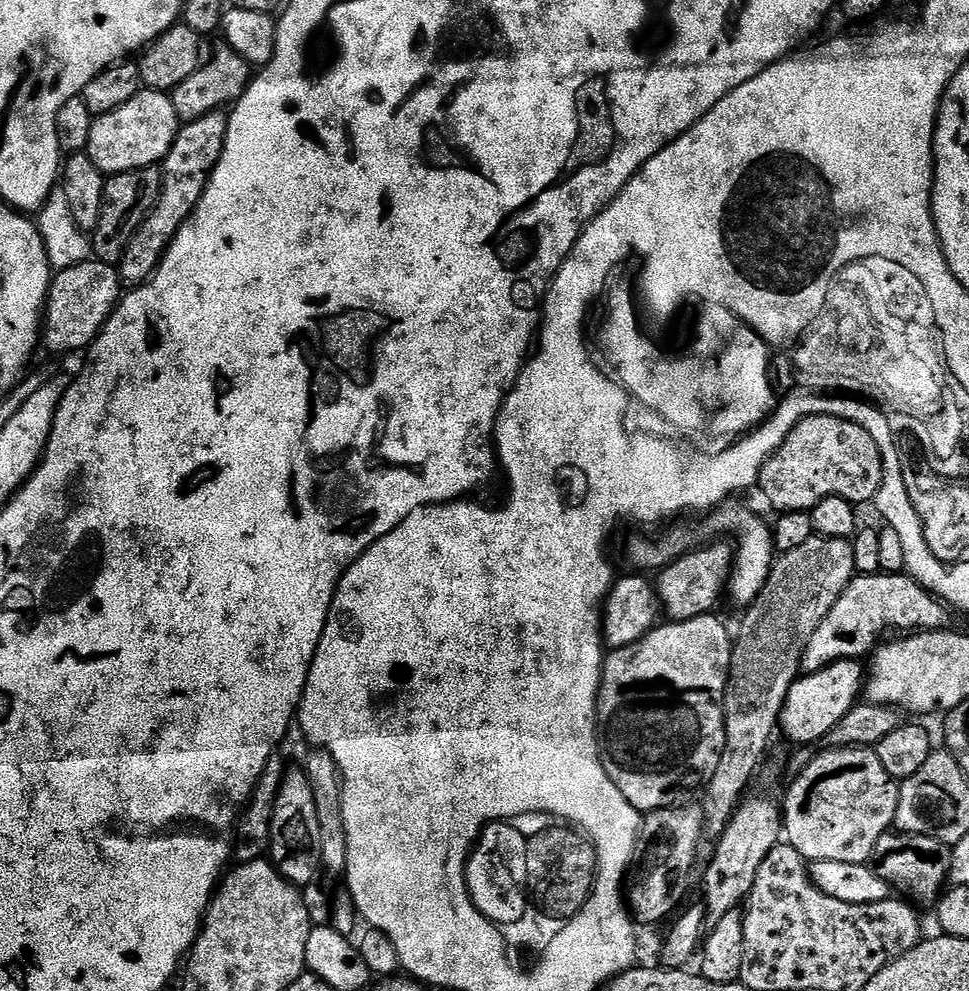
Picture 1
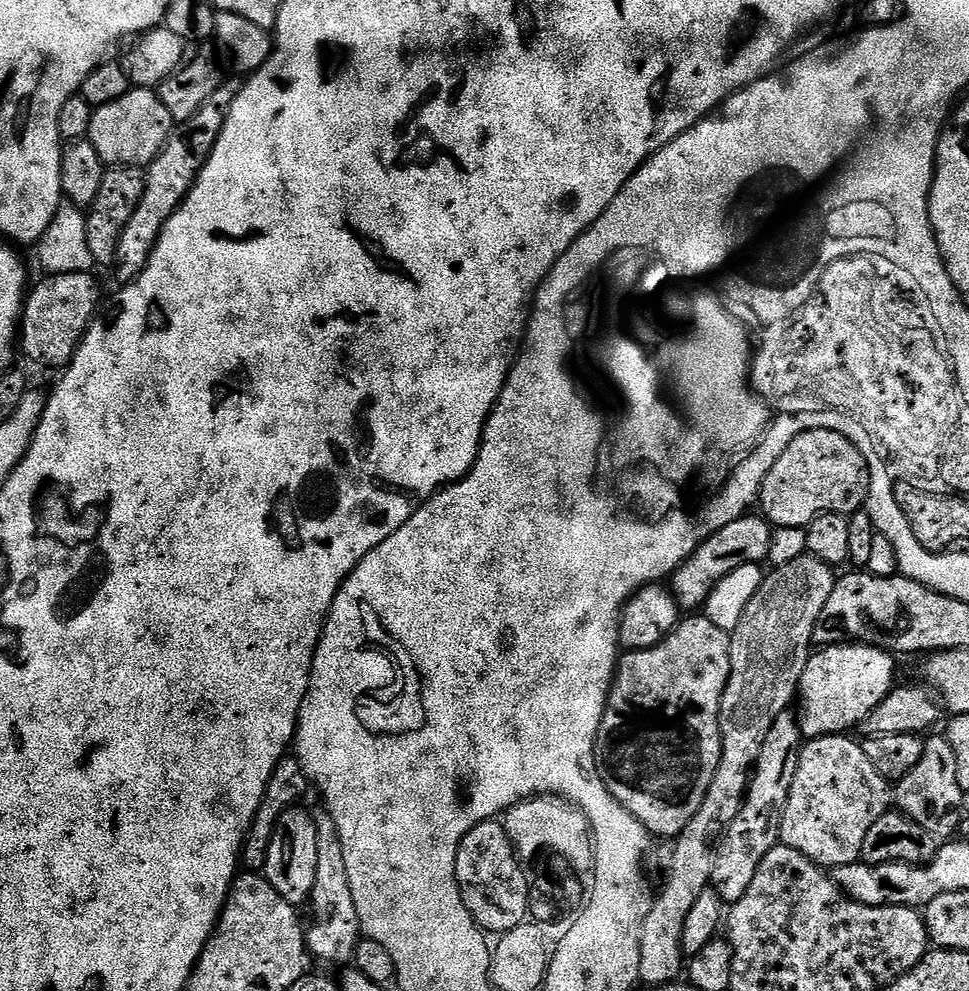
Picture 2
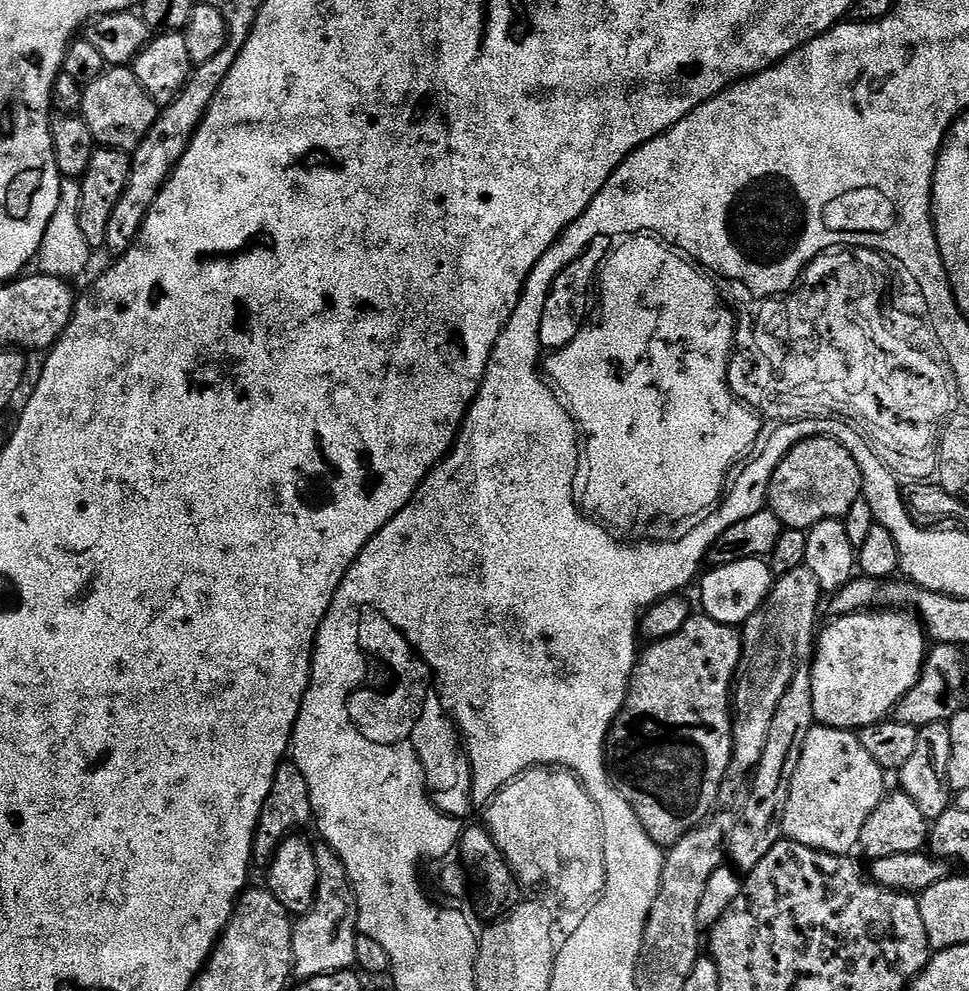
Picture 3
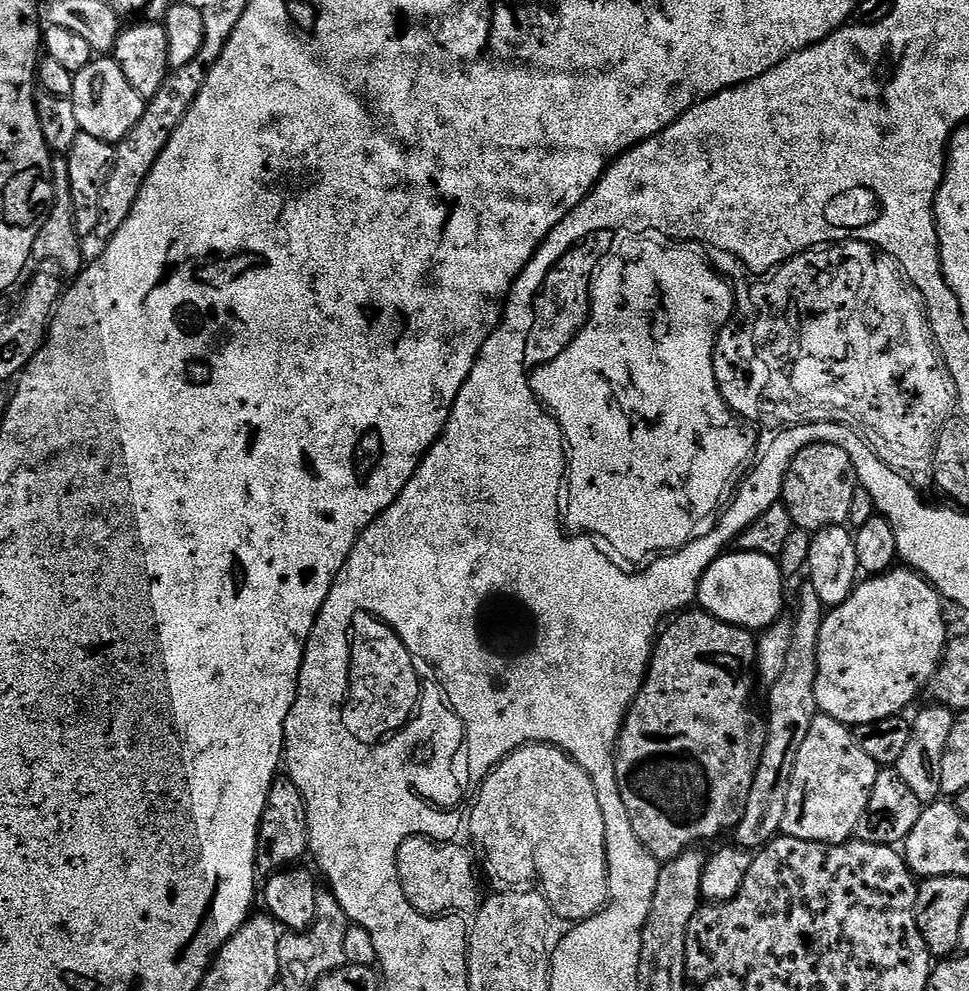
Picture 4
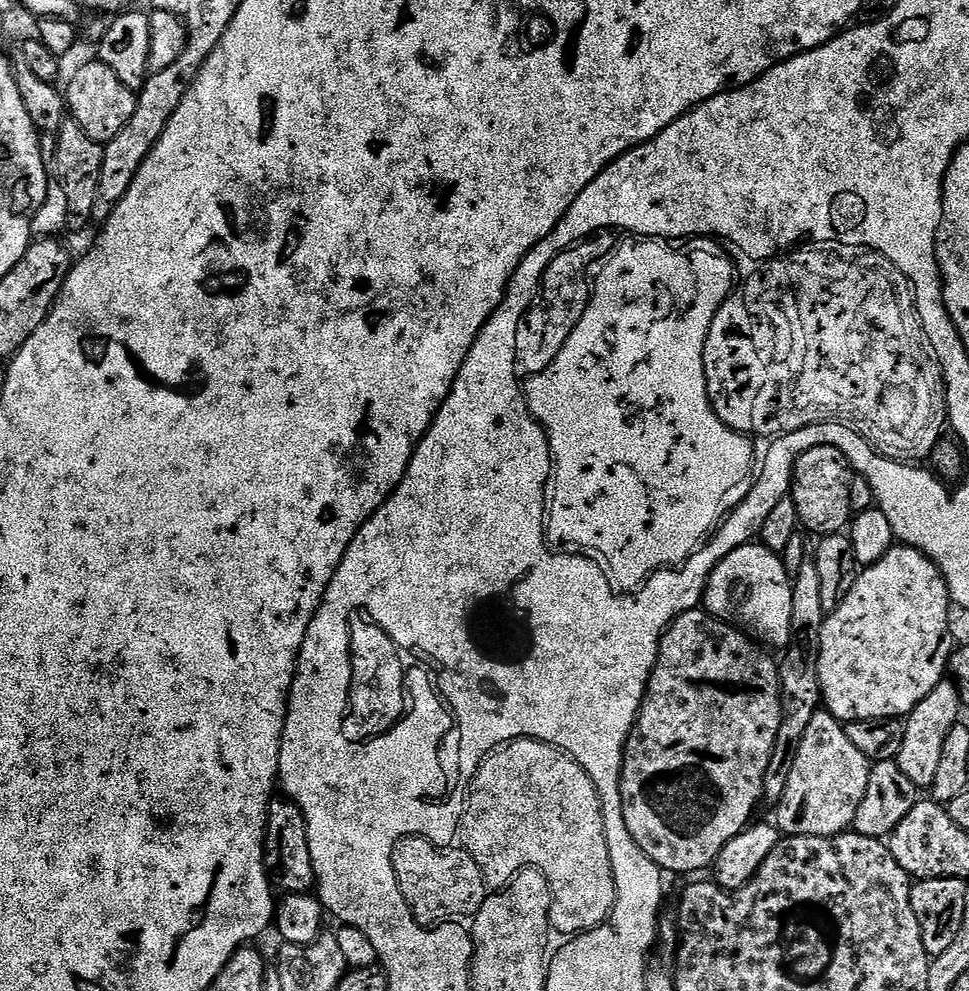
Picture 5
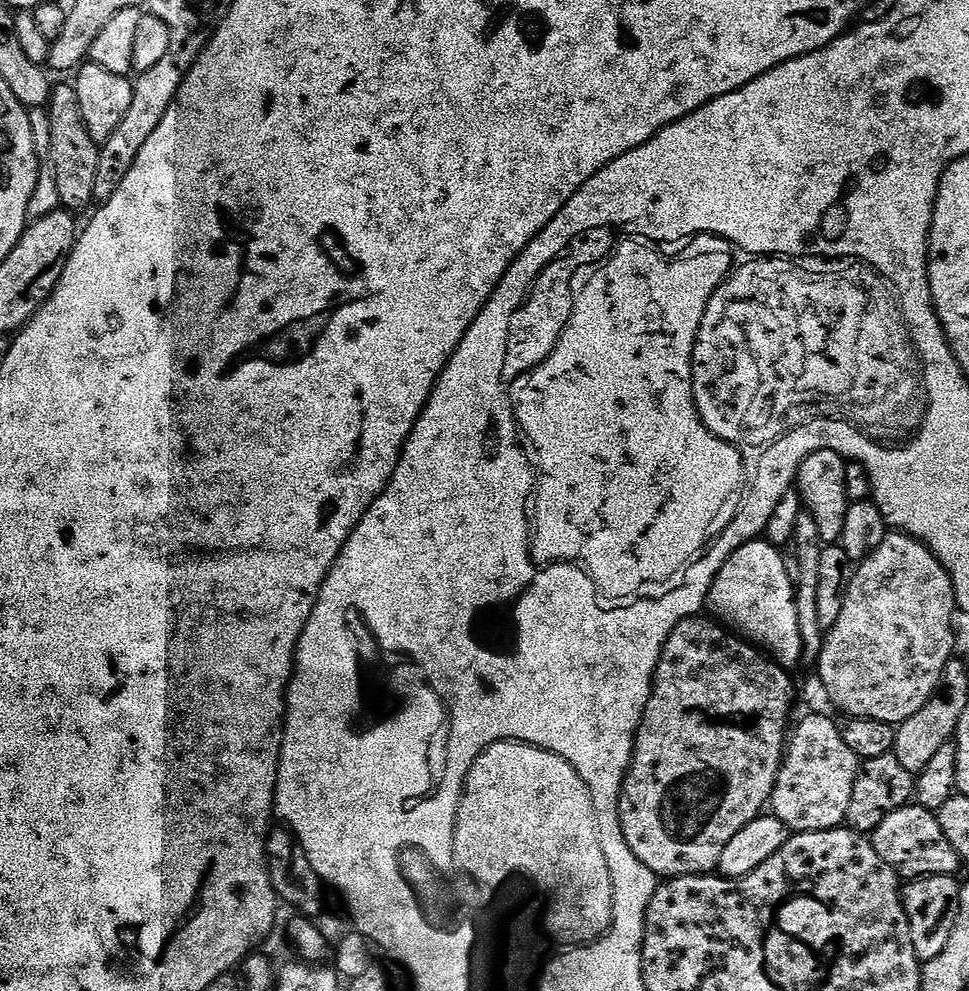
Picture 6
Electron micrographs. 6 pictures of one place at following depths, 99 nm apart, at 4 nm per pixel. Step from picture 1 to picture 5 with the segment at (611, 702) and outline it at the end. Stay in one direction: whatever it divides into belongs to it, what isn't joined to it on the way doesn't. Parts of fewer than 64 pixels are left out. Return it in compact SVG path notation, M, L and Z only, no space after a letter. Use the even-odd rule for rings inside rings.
M707 610L683 612L660 639L660 653L656 659L656 669L648 683L640 712L636 715L636 724L628 736L624 747L624 765L622 766L622 814L626 814L626 827L638 846L665 873L700 872L703 868L711 869L715 865L718 854L739 832L743 832L753 819L752 811L756 803L761 803L764 795L764 779L766 766L770 766L770 758L774 754L774 746L778 742L778 726L782 726L784 698L780 694L780 665L767 656L769 653L751 636L744 635L738 628L733 628L725 620L712 616Z

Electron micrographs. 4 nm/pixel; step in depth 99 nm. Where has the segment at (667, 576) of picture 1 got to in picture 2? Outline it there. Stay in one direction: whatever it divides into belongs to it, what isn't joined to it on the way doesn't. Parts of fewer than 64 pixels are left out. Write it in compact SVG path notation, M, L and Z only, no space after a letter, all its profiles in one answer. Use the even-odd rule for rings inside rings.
M752 515L740 516L734 522L722 526L722 530L713 532L712 536L702 541L698 550L694 550L694 554L690 554L690 558L686 558L686 562L682 562L682 566L678 566L678 570L672 573L670 587L681 609L703 609L714 586L718 586L718 582L722 582L726 574L738 570L738 566L743 564L760 564L771 554L773 525L763 515Z

